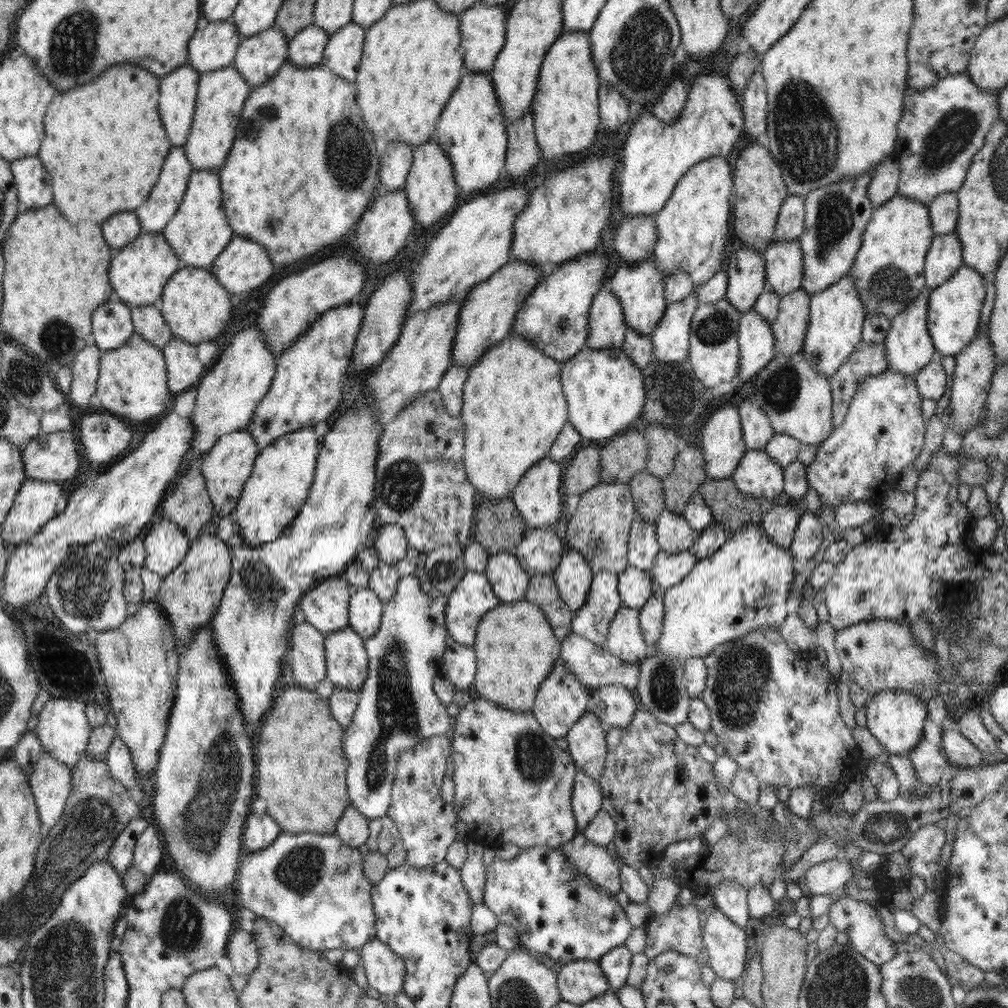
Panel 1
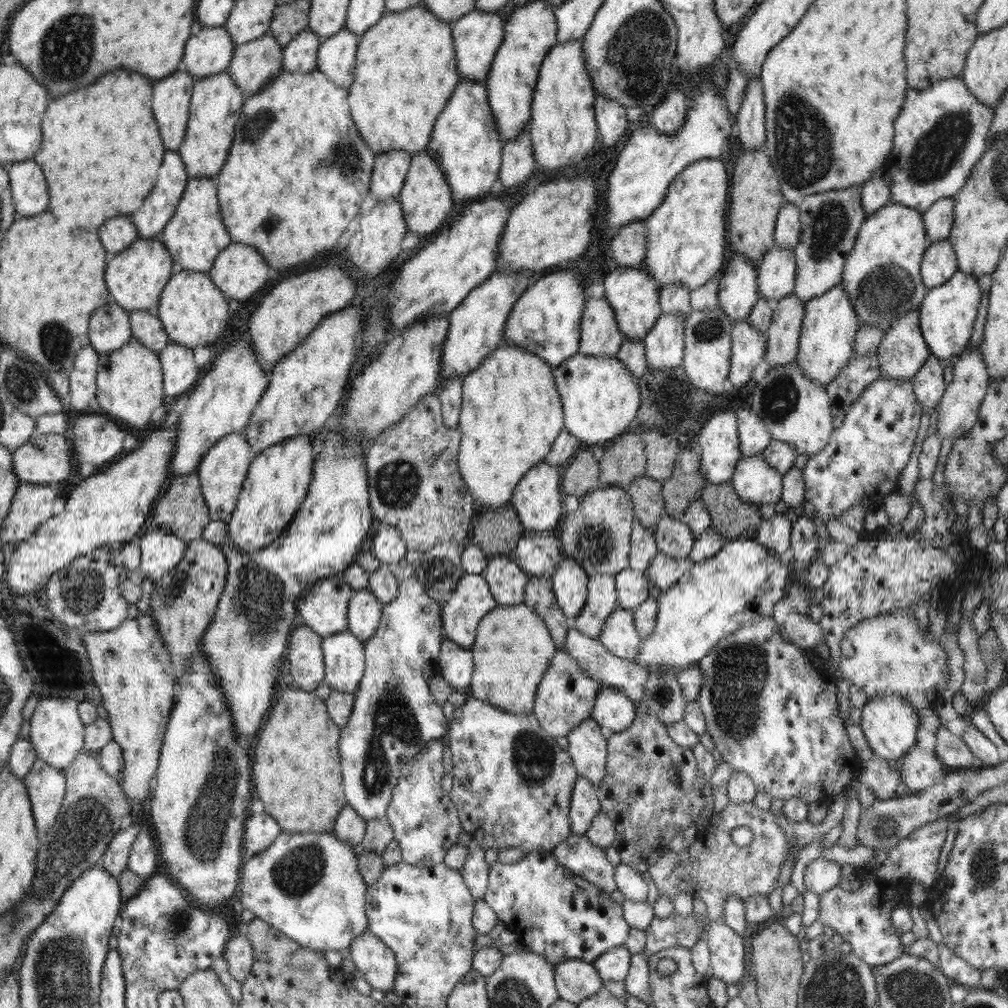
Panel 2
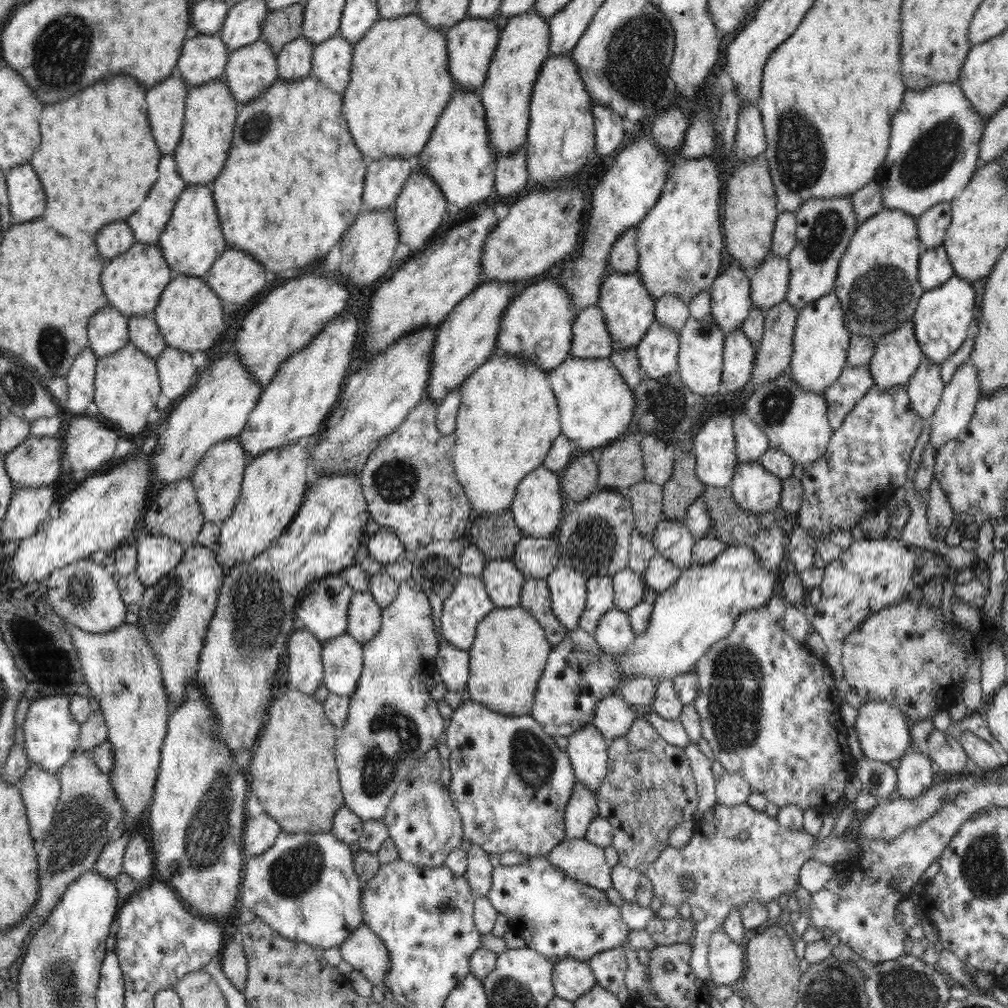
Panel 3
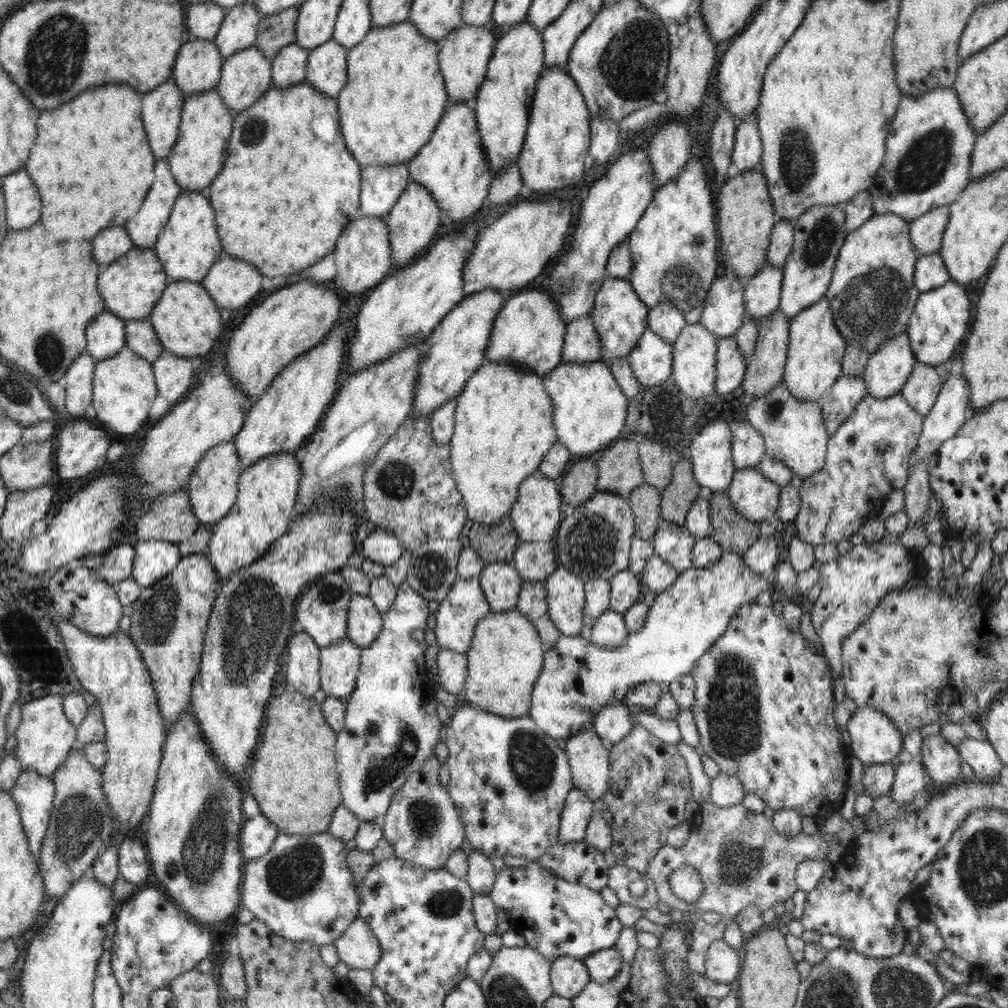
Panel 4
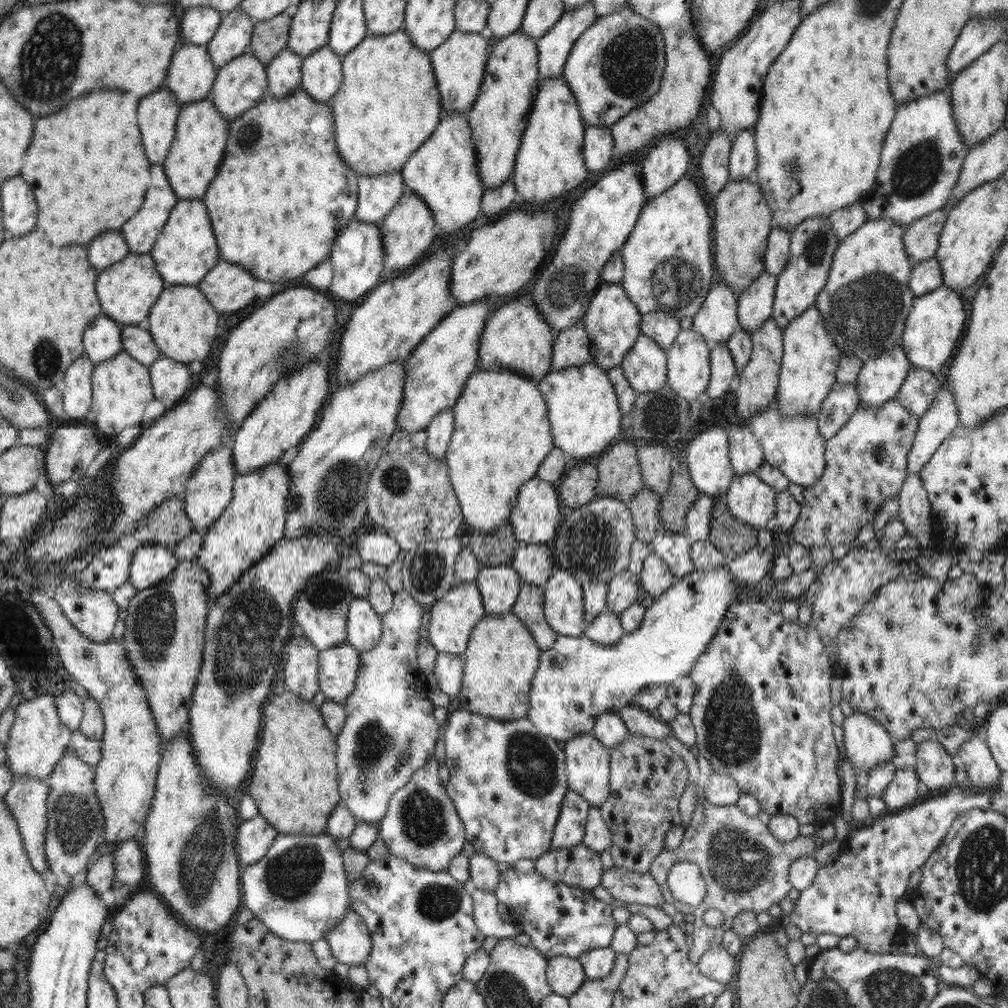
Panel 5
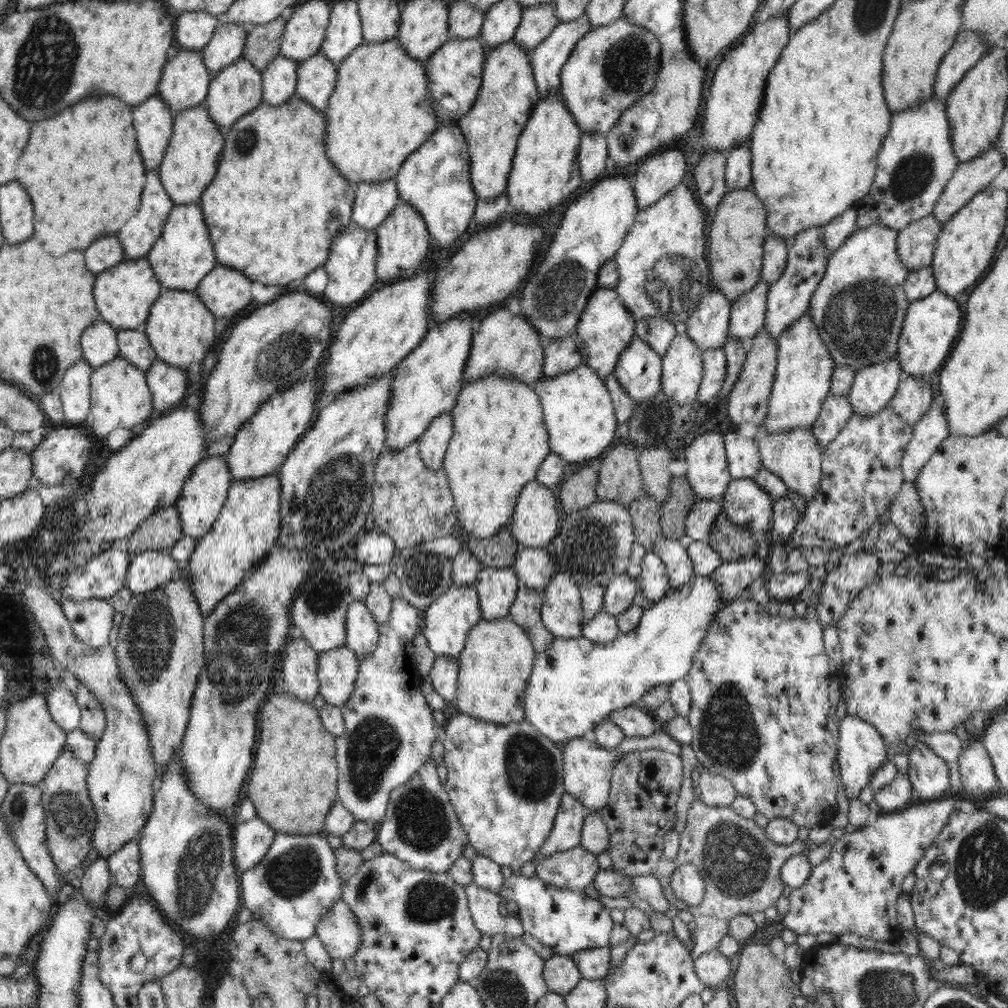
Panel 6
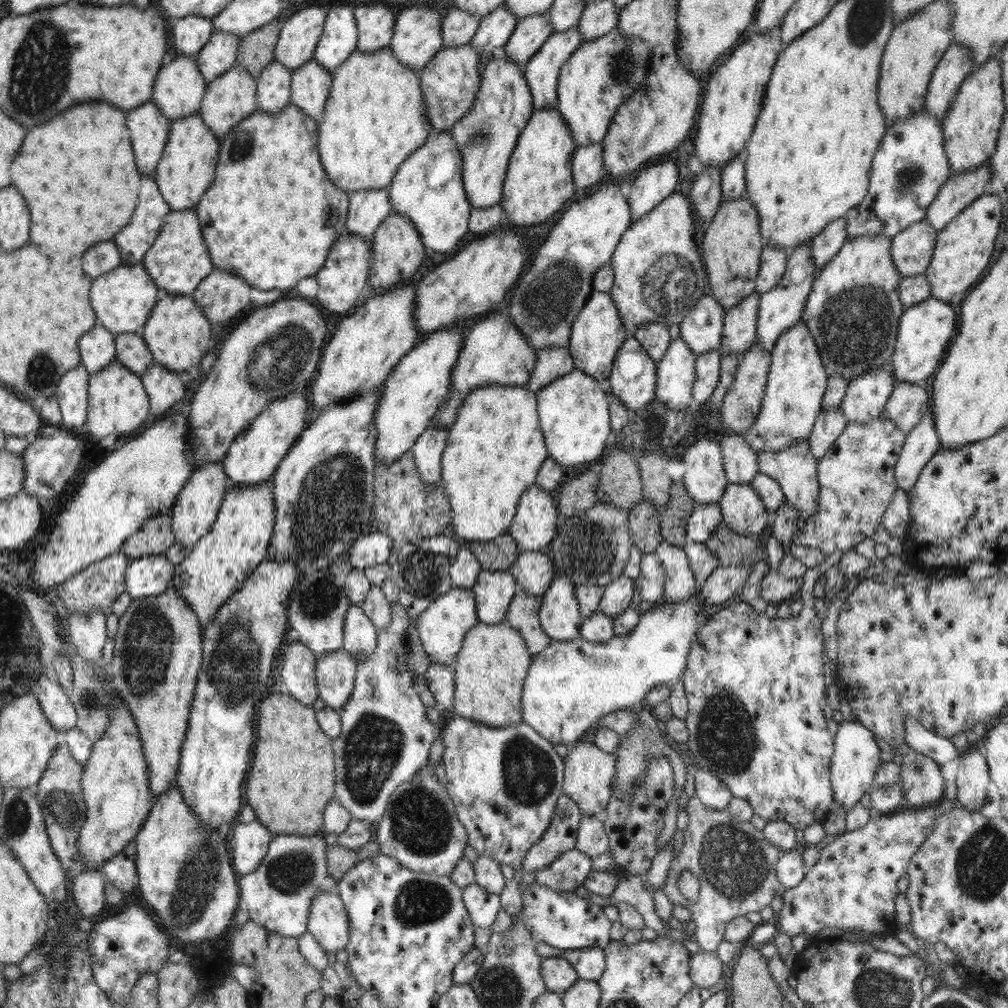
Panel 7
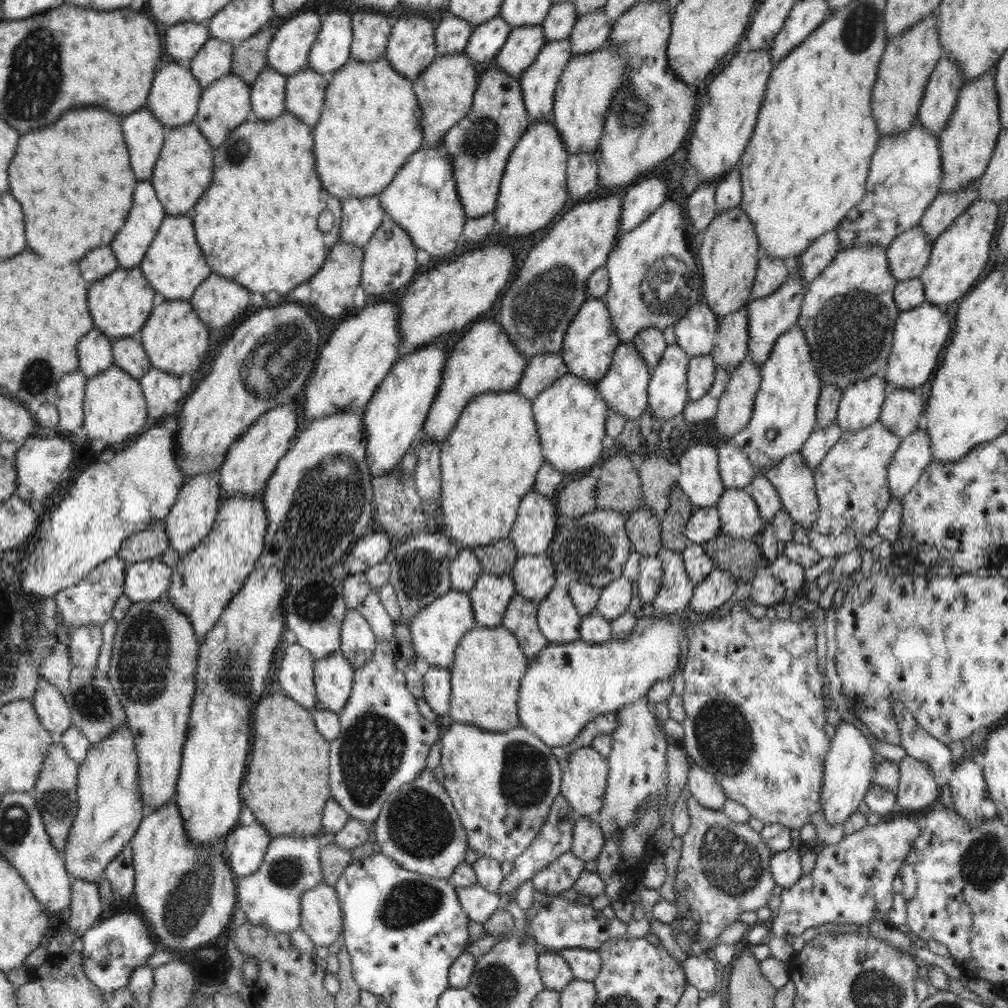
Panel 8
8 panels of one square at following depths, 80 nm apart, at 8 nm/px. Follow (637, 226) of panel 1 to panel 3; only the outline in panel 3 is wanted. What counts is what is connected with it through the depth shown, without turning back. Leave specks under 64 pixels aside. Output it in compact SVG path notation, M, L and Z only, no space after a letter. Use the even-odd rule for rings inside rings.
M635 226L625 230L612 245L608 260L610 272L629 274L637 270L639 254L636 250L636 231Z

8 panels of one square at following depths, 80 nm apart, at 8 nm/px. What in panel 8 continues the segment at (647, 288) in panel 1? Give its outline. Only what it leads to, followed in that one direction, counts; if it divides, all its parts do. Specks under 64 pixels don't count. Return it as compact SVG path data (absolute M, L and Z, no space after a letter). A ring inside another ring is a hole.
M588 297L569 324L559 354L562 355L566 366L571 369L570 374L590 383L598 383L608 374L614 352L620 344L616 329L610 321L607 304L601 298Z

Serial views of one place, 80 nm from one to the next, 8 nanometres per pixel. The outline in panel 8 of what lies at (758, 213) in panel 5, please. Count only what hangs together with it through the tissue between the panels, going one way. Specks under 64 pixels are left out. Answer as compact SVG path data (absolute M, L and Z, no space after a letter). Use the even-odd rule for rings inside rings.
M739 207L718 213L705 228L697 260L703 274L703 300L718 317L718 322L750 301L761 255L758 237L749 216Z

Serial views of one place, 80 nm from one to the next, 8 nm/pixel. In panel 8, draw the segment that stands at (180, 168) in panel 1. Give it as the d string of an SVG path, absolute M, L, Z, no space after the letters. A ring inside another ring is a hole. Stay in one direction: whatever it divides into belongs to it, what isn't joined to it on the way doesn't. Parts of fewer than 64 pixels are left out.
M138 181L134 189L132 210L130 210L130 214L126 217L124 226L119 228L116 238L109 244L114 251L119 267L128 269L139 266L166 215L166 211L162 204L160 204L151 181Z

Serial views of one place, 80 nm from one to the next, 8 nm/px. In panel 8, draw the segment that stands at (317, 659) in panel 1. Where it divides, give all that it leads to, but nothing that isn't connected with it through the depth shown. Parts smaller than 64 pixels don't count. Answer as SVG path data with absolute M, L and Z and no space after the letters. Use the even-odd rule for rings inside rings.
M298 643L287 645L284 650L278 682L281 683L282 692L295 700L306 709L314 709L317 702L313 666L315 659Z

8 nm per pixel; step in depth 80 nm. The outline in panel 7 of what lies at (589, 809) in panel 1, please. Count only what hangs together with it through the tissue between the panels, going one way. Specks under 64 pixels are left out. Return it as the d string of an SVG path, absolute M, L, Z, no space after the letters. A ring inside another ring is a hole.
M562 793L557 800L556 810L554 810L548 830L524 856L522 872L536 873L536 871L548 867L560 854L573 850L576 840L578 840L580 820L585 816L586 812L582 812L576 802Z

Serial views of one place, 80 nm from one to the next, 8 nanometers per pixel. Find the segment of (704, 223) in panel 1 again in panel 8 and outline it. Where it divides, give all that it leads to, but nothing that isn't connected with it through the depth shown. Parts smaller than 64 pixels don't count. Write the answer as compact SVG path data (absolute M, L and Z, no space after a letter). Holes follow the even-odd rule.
M668 197L642 224L624 232L609 252L605 264L609 276L609 287L601 299L610 311L610 321L616 329L620 343L630 343L644 329L664 331L682 319L682 316L703 300L703 274L698 260L688 251L684 228L685 213L680 204Z

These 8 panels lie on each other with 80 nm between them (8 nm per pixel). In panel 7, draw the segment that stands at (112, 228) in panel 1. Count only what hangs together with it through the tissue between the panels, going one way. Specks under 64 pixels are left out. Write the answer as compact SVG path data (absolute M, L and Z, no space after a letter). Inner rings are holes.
M114 240L112 242L100 242L92 246L84 256L82 256L84 272L95 279L110 272L113 268L123 264L120 251Z

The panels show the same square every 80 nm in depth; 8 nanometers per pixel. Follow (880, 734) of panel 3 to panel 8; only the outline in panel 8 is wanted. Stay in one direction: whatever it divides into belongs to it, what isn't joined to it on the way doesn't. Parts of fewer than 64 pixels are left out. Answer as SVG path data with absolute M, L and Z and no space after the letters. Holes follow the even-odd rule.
M843 720L835 726L835 734L830 740L830 750L827 752L823 768L824 788L822 788L822 808L819 816L825 818L826 823L843 824L852 812L856 812L861 806L870 788L870 774L875 771L874 757L870 740L860 729Z

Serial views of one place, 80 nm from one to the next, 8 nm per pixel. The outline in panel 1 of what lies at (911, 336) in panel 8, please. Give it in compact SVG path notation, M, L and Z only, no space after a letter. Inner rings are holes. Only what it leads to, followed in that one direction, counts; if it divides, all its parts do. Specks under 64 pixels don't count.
M963 264L946 282L930 290L928 333L937 356L955 358L977 336L982 305L986 296L986 289L982 283L983 275Z

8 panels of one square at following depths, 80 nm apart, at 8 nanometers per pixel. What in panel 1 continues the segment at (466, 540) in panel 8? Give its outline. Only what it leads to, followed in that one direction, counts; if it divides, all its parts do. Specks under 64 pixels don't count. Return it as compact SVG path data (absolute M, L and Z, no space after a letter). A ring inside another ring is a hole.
M510 334L506 339L496 343L490 347L486 353L478 359L474 366L468 369L468 376L463 387L463 405L461 408L461 419L465 426L464 433L464 459L463 463L470 484L476 489L479 500L486 498L495 498L502 500L504 497L510 496L513 488L520 482L524 473L536 462L544 459L549 455L553 442L558 438L562 427L568 420L568 407L564 397L564 389L560 381L560 363L556 363L554 359L544 355L542 351L536 349L532 343L518 335Z

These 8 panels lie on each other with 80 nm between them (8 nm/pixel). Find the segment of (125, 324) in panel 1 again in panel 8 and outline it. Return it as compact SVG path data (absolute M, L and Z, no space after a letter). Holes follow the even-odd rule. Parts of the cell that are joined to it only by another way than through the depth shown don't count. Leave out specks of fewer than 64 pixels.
M98 329L90 330L78 342L79 369L86 379L104 373L113 364L113 340Z

